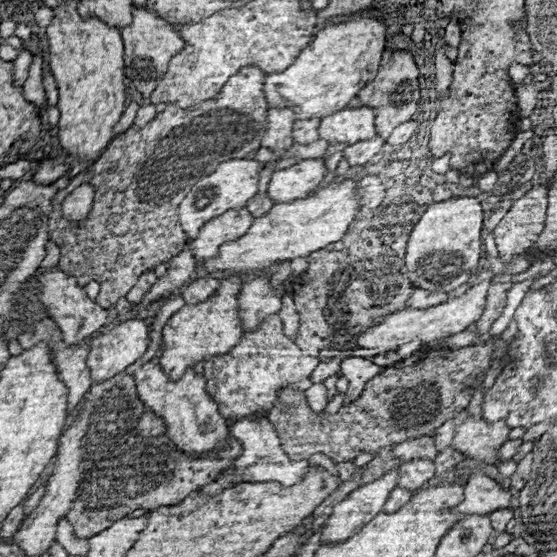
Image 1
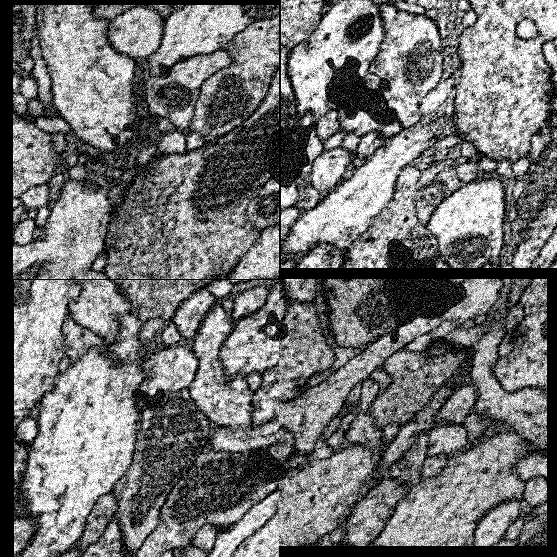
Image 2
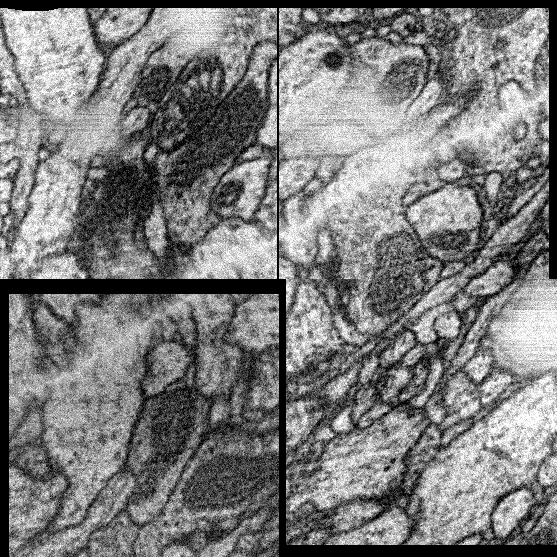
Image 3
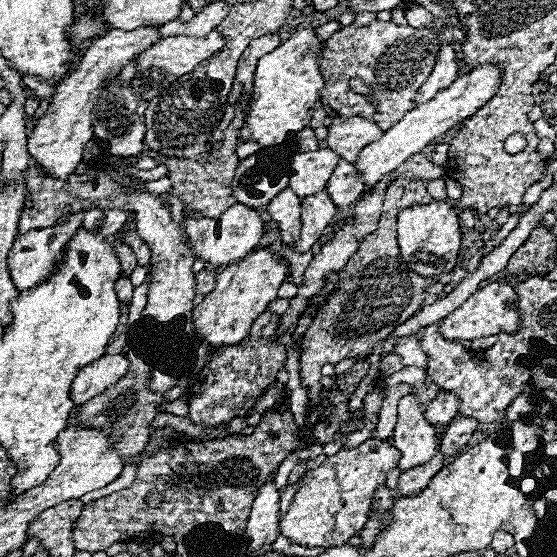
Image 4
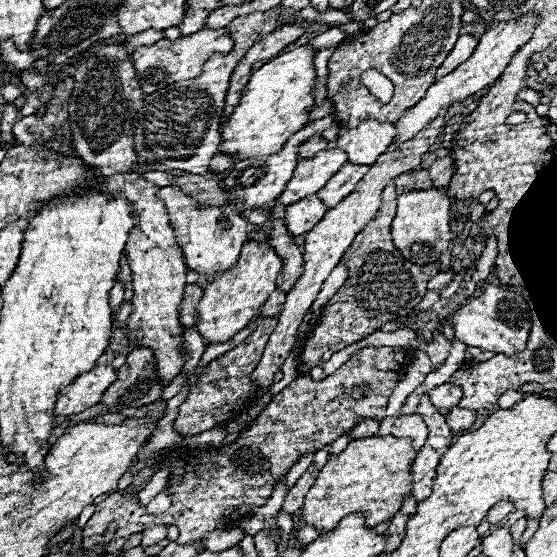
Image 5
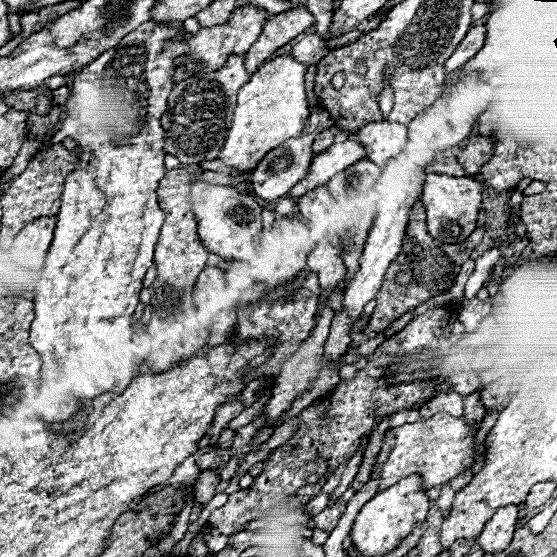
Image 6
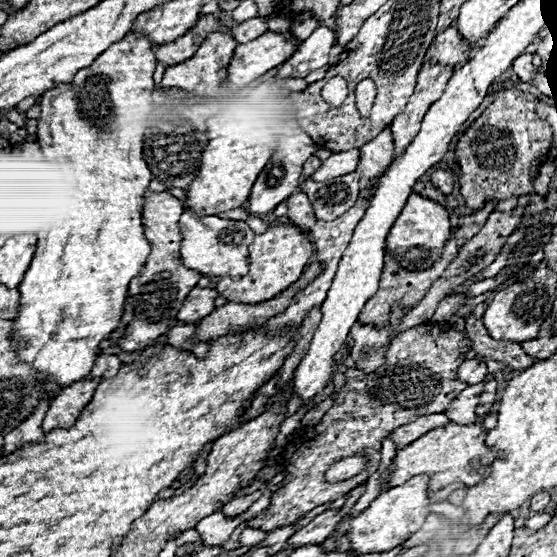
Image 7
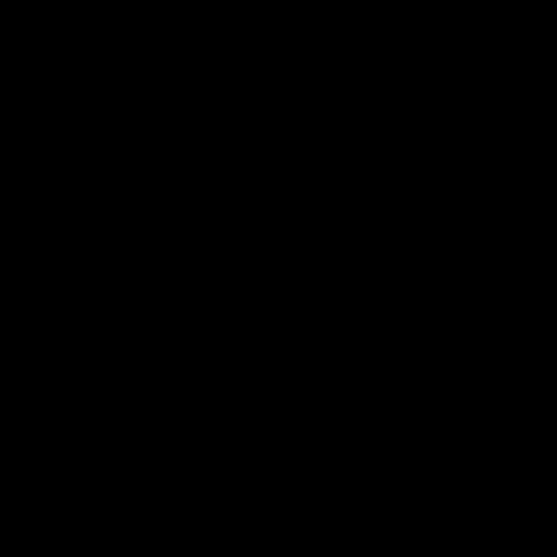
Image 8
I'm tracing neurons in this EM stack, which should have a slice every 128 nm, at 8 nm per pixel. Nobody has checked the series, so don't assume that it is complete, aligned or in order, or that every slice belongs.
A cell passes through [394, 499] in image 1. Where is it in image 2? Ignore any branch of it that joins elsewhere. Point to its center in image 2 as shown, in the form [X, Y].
[433, 468]

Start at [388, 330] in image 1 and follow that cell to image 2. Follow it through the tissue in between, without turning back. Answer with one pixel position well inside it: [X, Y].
[476, 296]

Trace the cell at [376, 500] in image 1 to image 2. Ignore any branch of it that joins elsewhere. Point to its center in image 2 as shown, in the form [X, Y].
[368, 520]

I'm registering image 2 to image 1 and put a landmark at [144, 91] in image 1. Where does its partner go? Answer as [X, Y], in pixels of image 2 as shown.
[175, 112]

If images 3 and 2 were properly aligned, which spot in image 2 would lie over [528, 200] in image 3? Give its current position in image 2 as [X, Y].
[544, 198]

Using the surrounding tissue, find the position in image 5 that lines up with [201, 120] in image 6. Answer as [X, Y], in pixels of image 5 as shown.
[180, 127]

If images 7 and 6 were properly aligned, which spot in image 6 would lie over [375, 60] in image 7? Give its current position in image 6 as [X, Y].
[402, 41]

